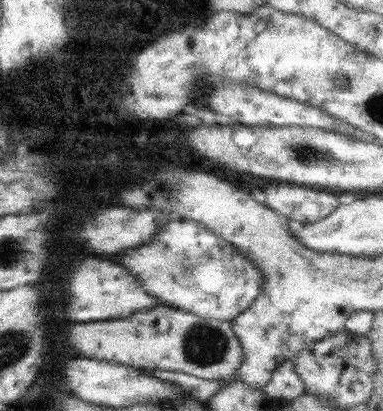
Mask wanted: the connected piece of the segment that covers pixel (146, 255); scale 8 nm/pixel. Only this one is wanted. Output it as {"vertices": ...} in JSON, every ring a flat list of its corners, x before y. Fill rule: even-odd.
{"vertices":[[184,219,170,220,148,242,124,250,115,261,162,306,230,323,250,307,263,283,262,273,234,245,204,225]]}

